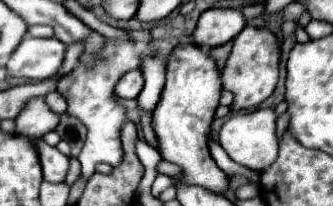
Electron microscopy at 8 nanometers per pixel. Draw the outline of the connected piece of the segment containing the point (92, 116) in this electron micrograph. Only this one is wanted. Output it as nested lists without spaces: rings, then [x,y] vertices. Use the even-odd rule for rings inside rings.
[[[107,40],[107,48],[105,48],[105,60],[101,60],[97,66],[93,68],[83,68],[77,66],[71,74],[67,74],[59,84],[57,84],[57,92],[61,92],[67,102],[69,108],[67,112],[75,118],[79,118],[85,126],[87,126],[87,146],[83,146],[81,154],[79,154],[79,162],[81,162],[81,178],[89,180],[89,176],[95,174],[95,164],[97,162],[106,162],[112,167],[117,166],[123,158],[123,148],[121,148],[121,126],[125,122],[125,108],[121,104],[117,104],[117,100],[113,98],[115,92],[115,84],[117,80],[139,66],[139,56],[133,48],[131,42],[115,42],[115,40]]]

